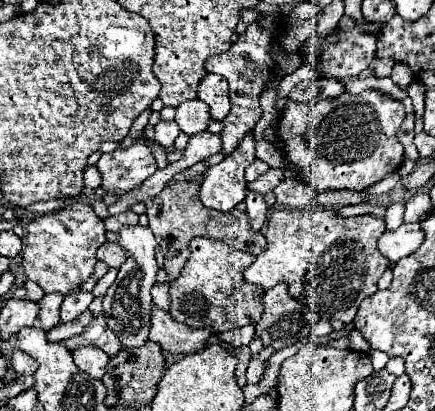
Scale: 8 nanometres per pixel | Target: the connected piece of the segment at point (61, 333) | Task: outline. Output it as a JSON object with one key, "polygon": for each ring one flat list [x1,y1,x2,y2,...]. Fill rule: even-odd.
{"polygon":[[83,311,77,319,67,321,67,323,59,323,57,327,53,327,47,333,47,339,49,341,65,341,65,339,71,339,73,335,79,335,91,323,91,319,93,319,93,315,89,311]]}

